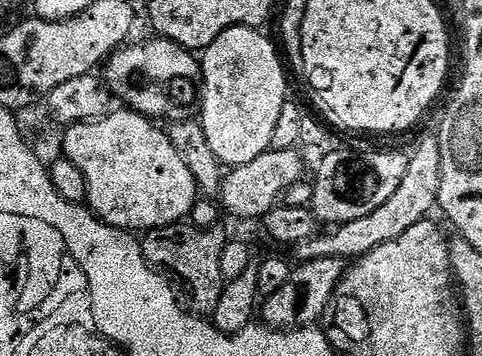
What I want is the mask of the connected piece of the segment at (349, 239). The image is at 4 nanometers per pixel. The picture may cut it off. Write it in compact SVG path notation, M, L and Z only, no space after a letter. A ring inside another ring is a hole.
M430 134L430 137L421 140L416 152L411 155L409 168L405 178L401 180L396 194L378 208L372 214L364 218L354 219L350 223L339 225L332 234L317 235L309 240L297 243L294 251L298 254L298 260L320 260L322 257L336 257L345 260L358 260L366 256L371 250L383 245L384 242L398 240L400 234L406 233L412 226L425 219L430 210L437 205L438 192L440 188L441 153L437 137Z

